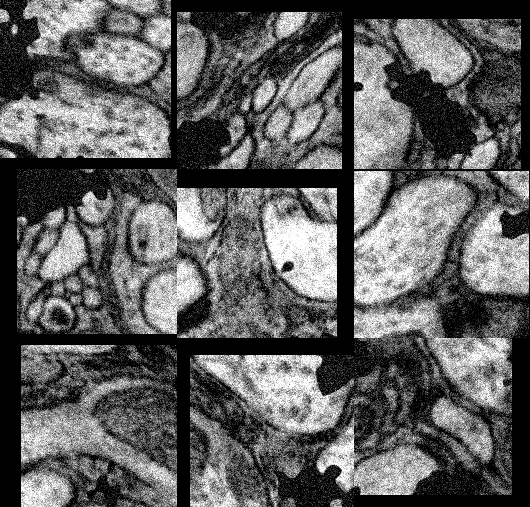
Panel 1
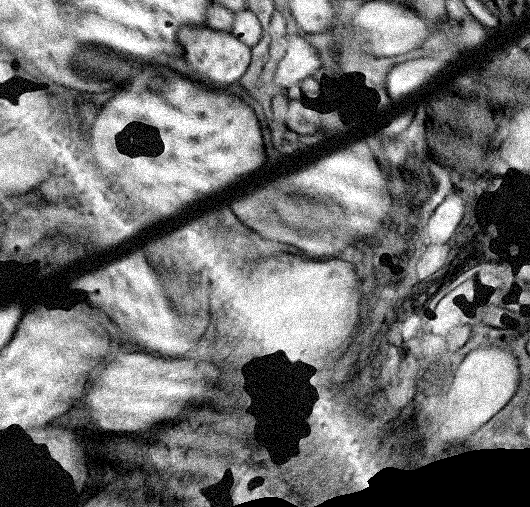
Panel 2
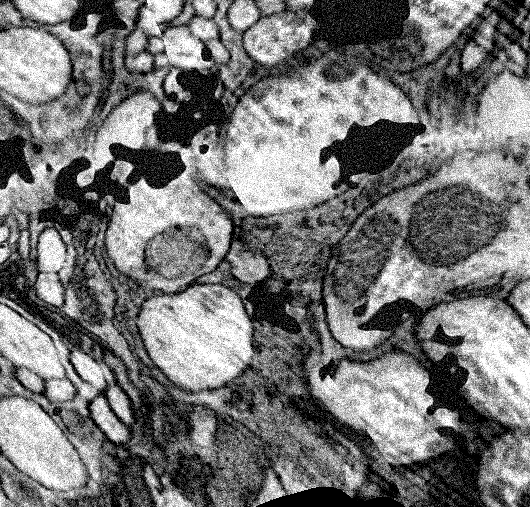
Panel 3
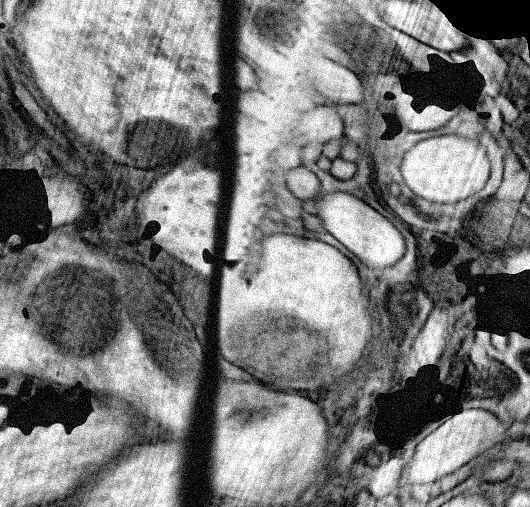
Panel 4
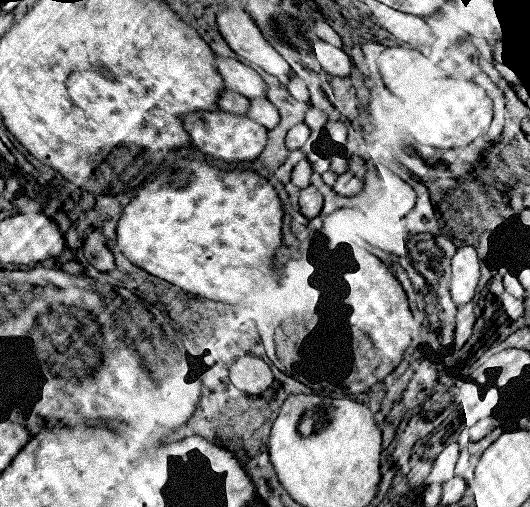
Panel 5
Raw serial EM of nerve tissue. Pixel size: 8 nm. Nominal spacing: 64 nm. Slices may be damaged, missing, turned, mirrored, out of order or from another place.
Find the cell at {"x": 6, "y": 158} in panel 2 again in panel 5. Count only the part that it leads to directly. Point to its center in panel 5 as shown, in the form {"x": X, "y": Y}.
{"x": 21, "y": 239}

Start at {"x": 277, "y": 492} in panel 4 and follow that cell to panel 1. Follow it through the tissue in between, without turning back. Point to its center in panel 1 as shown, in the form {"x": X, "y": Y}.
{"x": 315, "y": 261}

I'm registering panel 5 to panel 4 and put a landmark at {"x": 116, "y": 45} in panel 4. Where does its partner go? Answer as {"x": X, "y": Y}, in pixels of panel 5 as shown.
{"x": 73, "y": 75}

